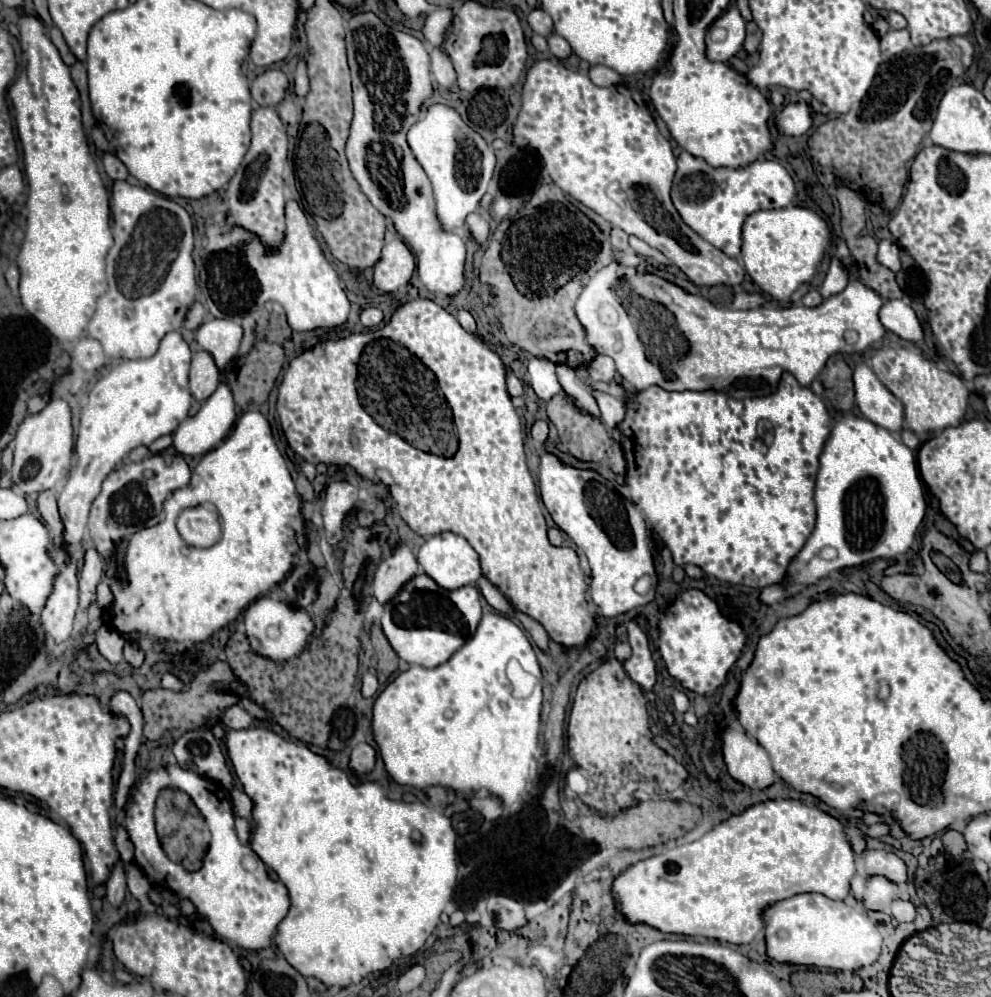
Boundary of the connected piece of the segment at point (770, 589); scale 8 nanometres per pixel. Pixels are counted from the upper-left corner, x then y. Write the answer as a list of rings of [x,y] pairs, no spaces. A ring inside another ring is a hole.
[[[767,586],[763,592],[761,592],[761,600],[765,604],[773,604],[777,600],[783,600],[783,588],[781,586]]]

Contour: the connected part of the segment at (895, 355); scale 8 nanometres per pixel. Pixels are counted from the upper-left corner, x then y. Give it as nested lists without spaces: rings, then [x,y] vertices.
[[[881,348],[873,354],[871,368],[875,376],[889,388],[889,392],[903,402],[905,426],[911,432],[925,434],[961,424],[969,402],[969,390],[957,376],[939,370],[935,362],[907,348]]]

